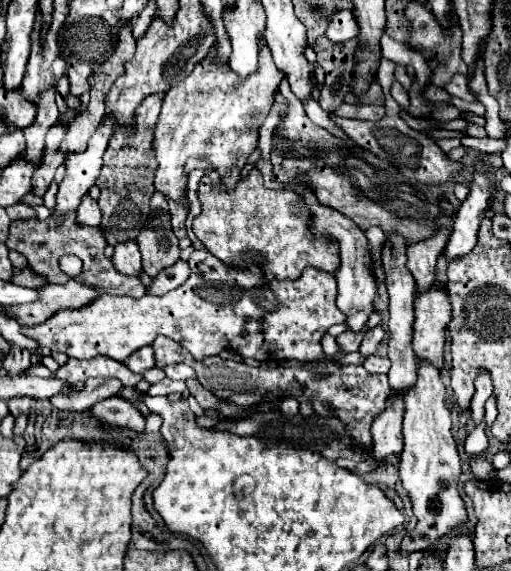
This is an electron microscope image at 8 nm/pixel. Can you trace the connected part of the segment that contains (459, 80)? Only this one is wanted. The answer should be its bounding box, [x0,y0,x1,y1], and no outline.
[445,74,477,102]

